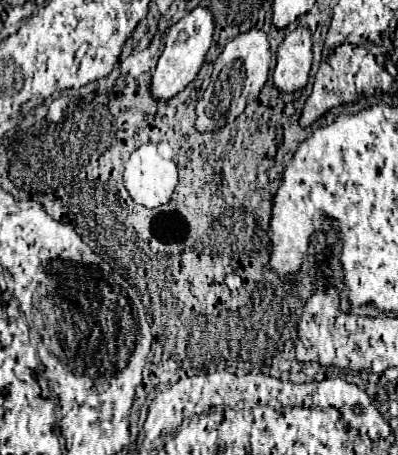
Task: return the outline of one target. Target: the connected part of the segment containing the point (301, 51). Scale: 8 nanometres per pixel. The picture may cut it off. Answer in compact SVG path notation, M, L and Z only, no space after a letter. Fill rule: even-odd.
M297 26L277 48L277 66L273 74L275 86L281 92L295 92L303 88L309 78L311 62L311 30L307 26Z

